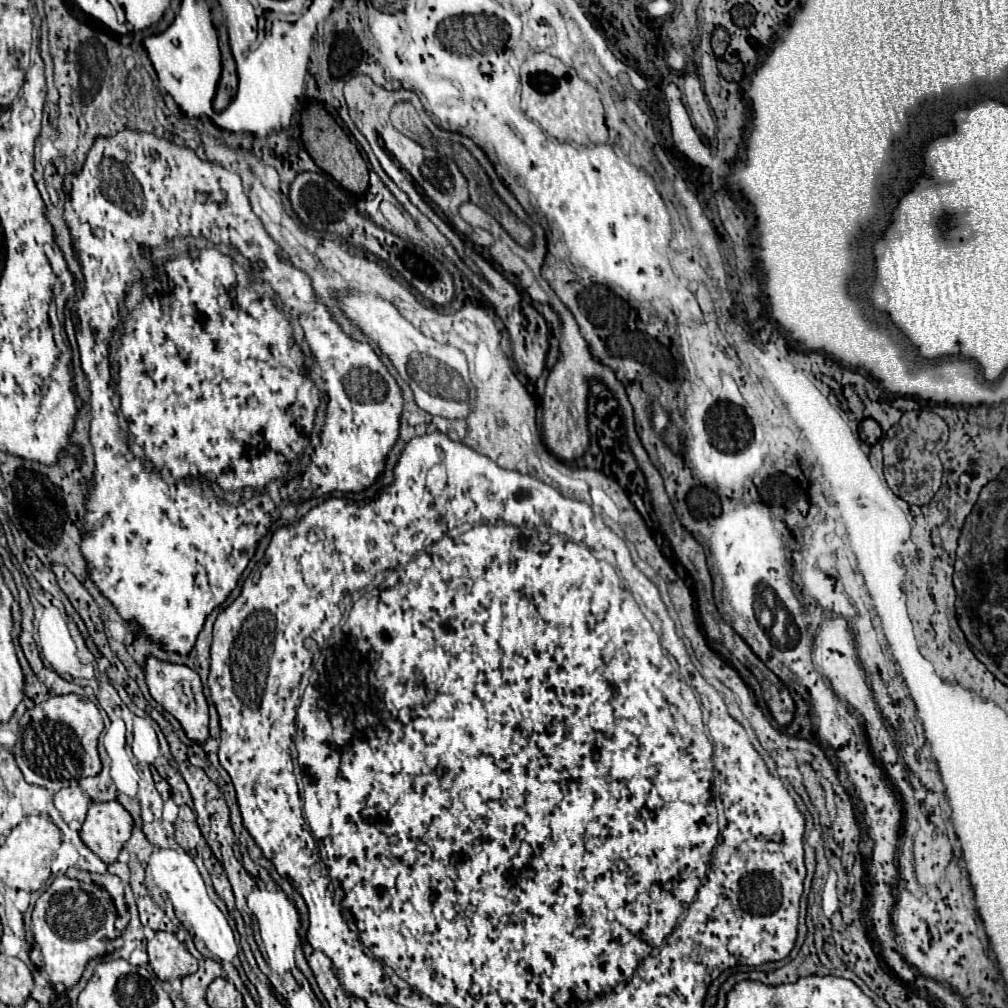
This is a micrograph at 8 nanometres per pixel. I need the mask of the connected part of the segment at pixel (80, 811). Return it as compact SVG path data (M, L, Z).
M63 788L57 794L53 794L53 804L61 812L65 822L71 822L71 820L83 822L87 808L91 804L91 798L81 788Z

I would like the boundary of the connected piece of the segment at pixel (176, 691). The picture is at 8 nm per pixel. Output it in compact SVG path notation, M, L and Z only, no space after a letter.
M149 656L143 666L145 682L149 686L149 692L155 702L159 702L167 712L171 712L187 732L187 736L195 742L205 742L209 738L209 712L207 712L207 700L203 696L203 686L199 680L199 674L185 664L173 664L157 660L155 656Z

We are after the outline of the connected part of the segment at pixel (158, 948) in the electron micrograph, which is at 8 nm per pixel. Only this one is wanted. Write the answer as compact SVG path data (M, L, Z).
M155 932L155 936L148 942L149 964L163 982L185 978L197 970L197 960L175 938L175 934Z

